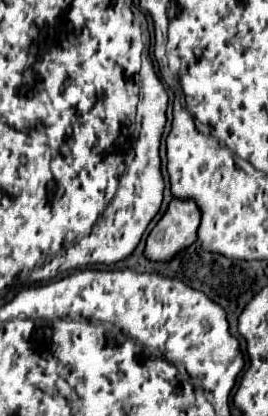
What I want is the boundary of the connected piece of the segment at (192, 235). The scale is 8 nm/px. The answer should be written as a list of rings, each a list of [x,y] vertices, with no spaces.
[[[172,198],[166,212],[148,234],[146,258],[172,258],[172,254],[190,246],[196,240],[200,216],[200,208],[192,198]]]

